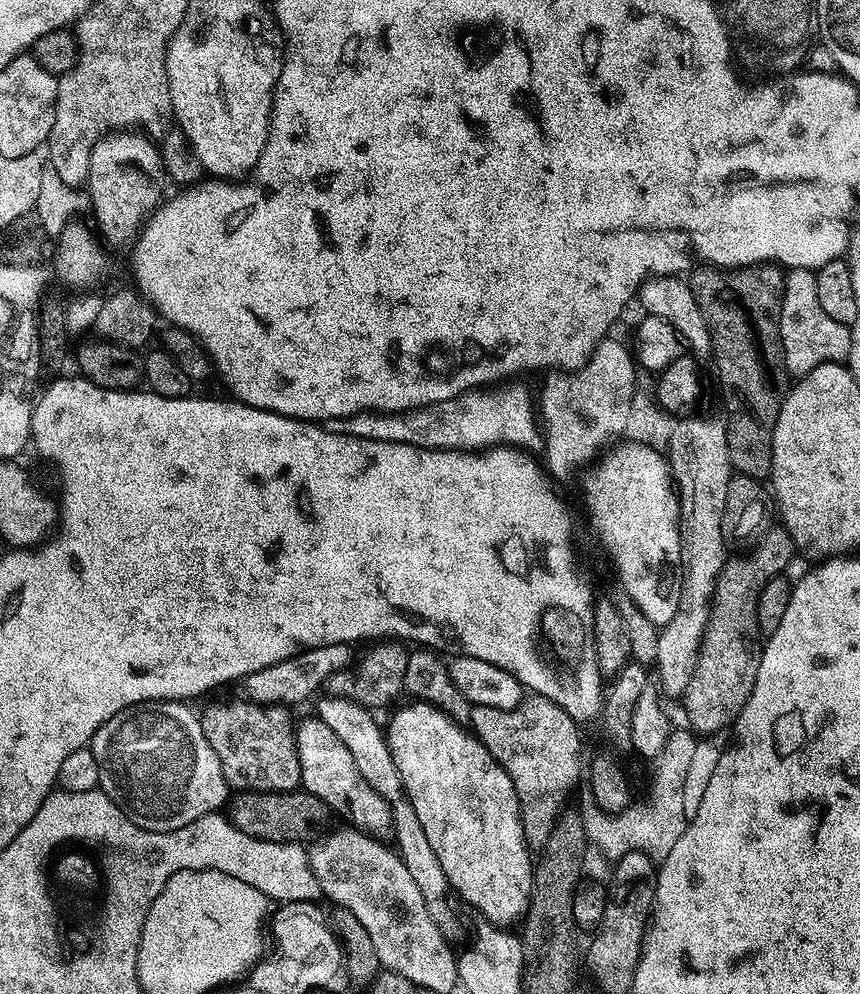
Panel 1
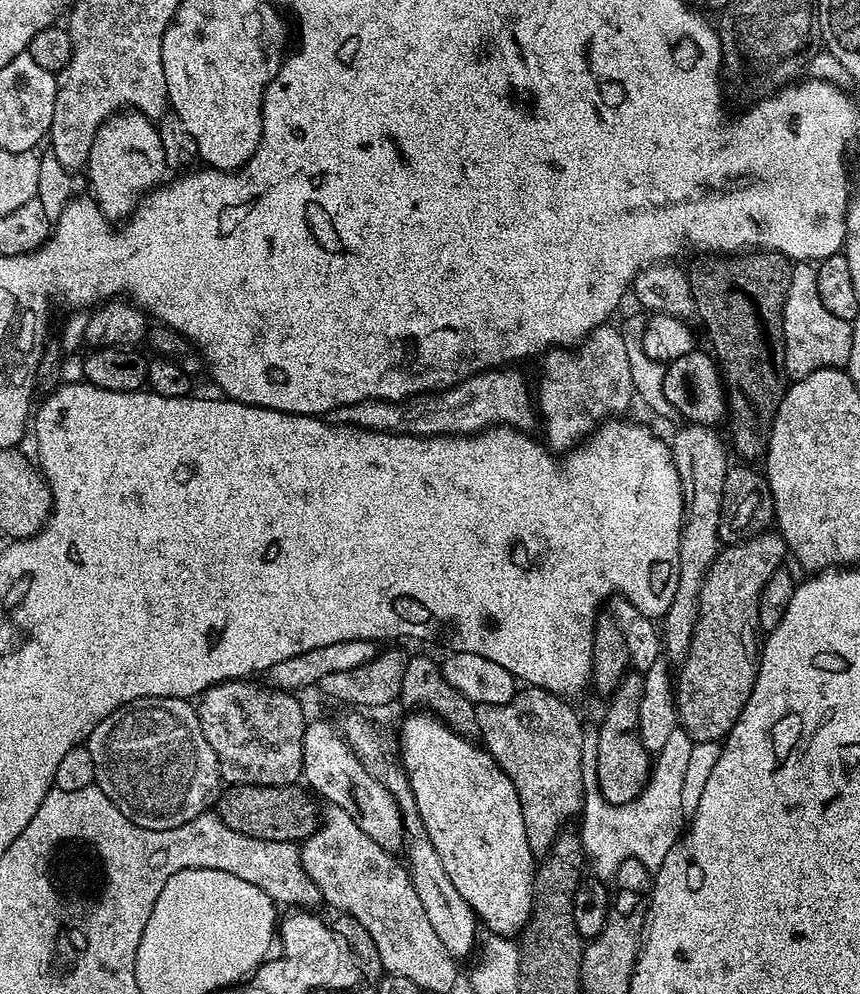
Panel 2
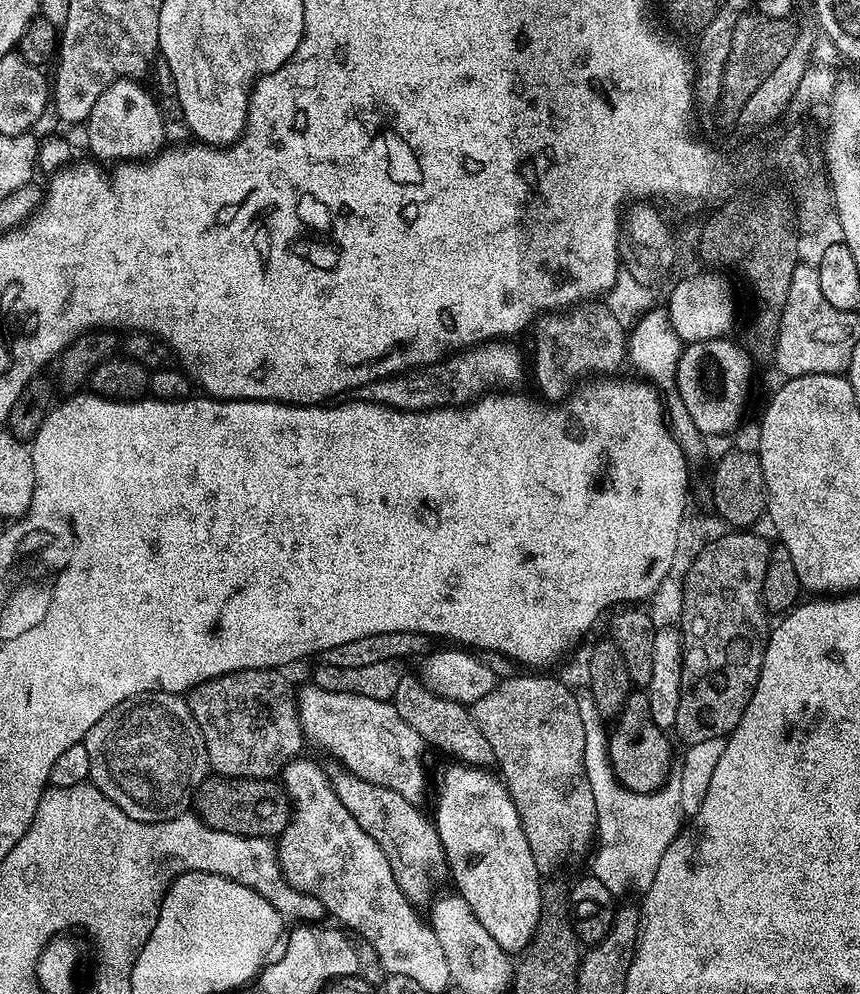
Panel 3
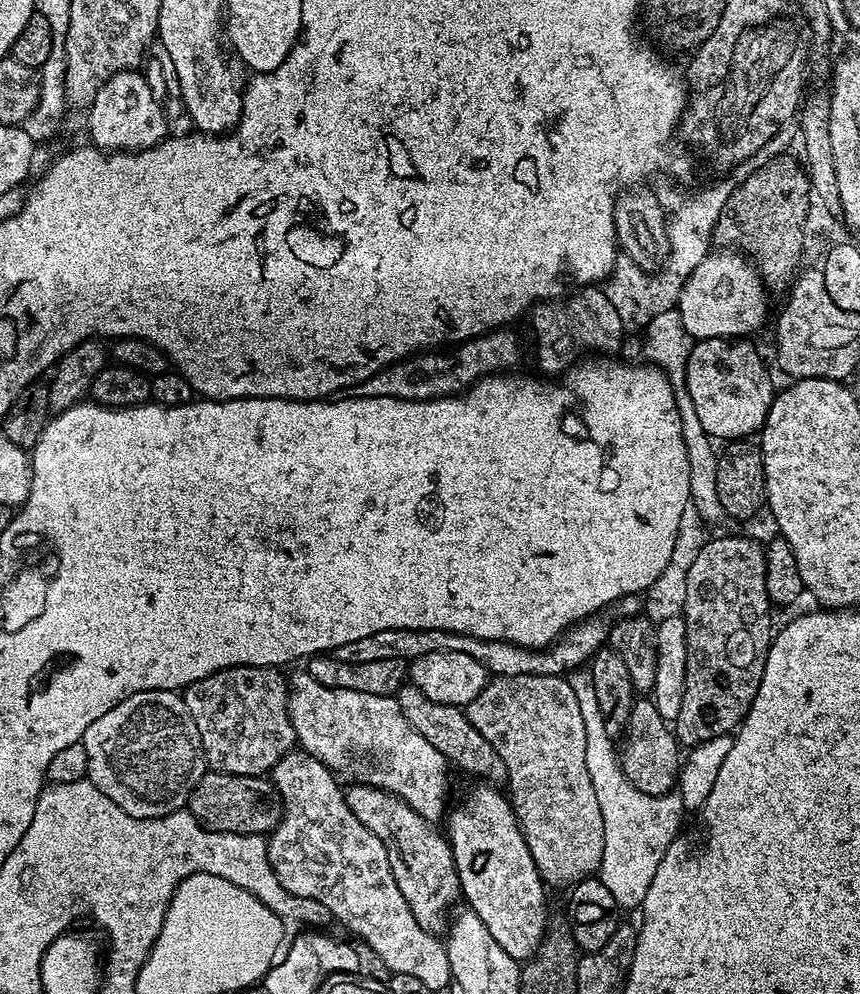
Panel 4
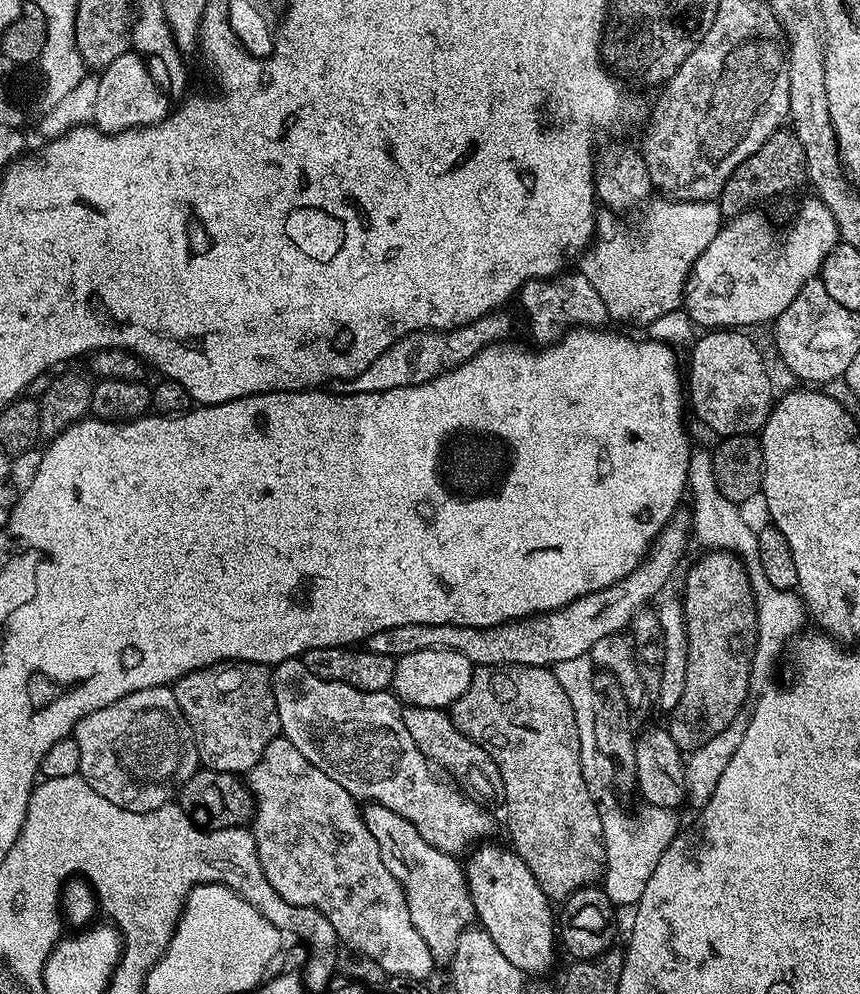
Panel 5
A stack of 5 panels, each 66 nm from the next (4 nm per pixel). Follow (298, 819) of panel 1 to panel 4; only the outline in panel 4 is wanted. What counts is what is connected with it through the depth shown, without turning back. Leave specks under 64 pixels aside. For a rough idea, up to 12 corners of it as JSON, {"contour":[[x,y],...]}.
{"contour":[[205,771],[187,811],[214,833],[267,835],[283,812],[267,777]]}

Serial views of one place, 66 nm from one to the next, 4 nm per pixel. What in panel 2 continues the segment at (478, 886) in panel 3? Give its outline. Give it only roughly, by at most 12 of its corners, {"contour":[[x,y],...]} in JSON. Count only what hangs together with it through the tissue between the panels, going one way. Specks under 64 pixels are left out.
{"contour":[[408,715],[398,760],[454,890],[489,933],[532,913],[514,782]]}

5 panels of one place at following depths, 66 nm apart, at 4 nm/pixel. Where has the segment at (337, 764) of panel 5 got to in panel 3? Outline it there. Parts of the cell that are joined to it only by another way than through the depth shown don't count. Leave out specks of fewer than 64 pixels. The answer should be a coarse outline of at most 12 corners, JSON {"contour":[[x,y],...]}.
{"contour":[[300,688],[305,737],[424,800],[425,741],[395,704]]}

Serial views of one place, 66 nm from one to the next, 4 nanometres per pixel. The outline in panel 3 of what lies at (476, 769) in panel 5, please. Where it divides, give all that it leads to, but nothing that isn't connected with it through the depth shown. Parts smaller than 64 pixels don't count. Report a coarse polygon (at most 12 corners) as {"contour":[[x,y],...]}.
{"contour":[[405,674],[392,695],[401,718],[473,766],[494,750],[469,705]]}

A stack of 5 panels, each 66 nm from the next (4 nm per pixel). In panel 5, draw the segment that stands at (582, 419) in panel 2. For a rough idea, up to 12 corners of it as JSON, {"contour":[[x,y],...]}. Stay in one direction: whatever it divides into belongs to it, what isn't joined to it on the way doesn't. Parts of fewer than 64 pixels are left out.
{"contour":[[580,270],[518,293],[537,345],[609,323]]}

